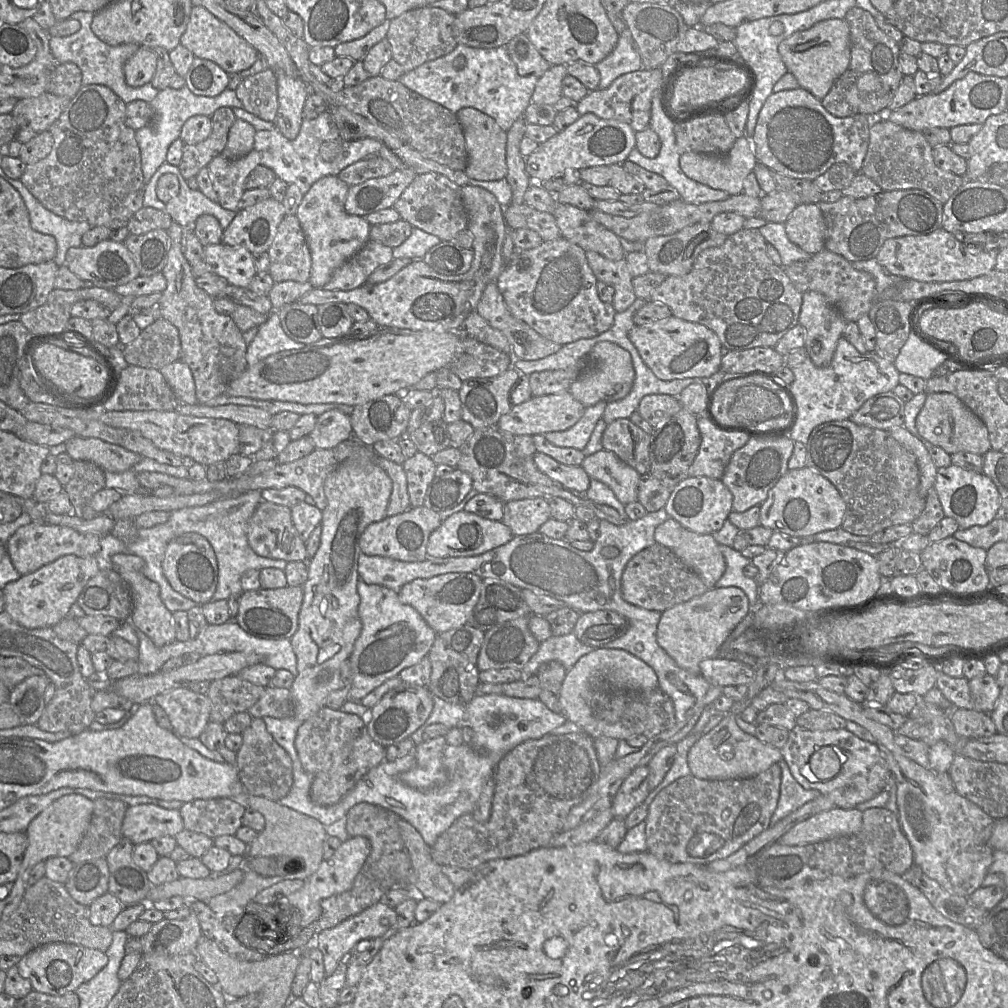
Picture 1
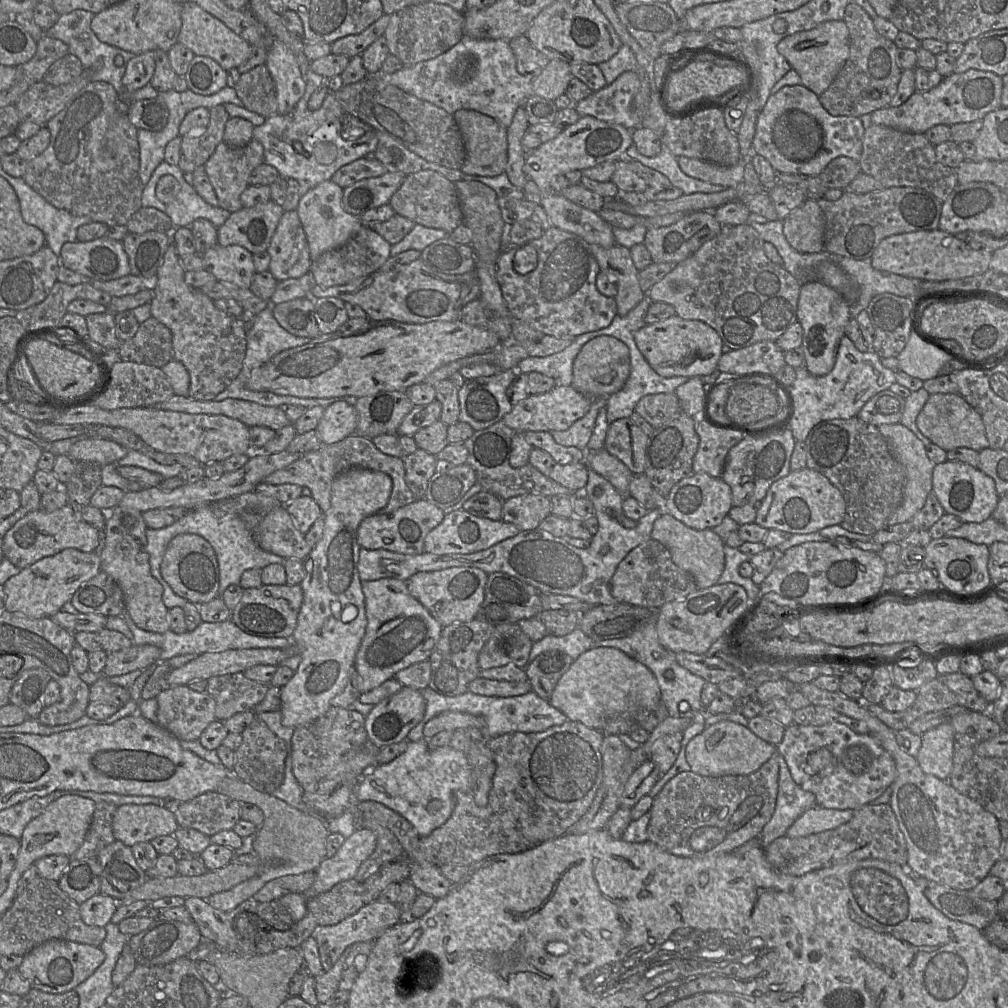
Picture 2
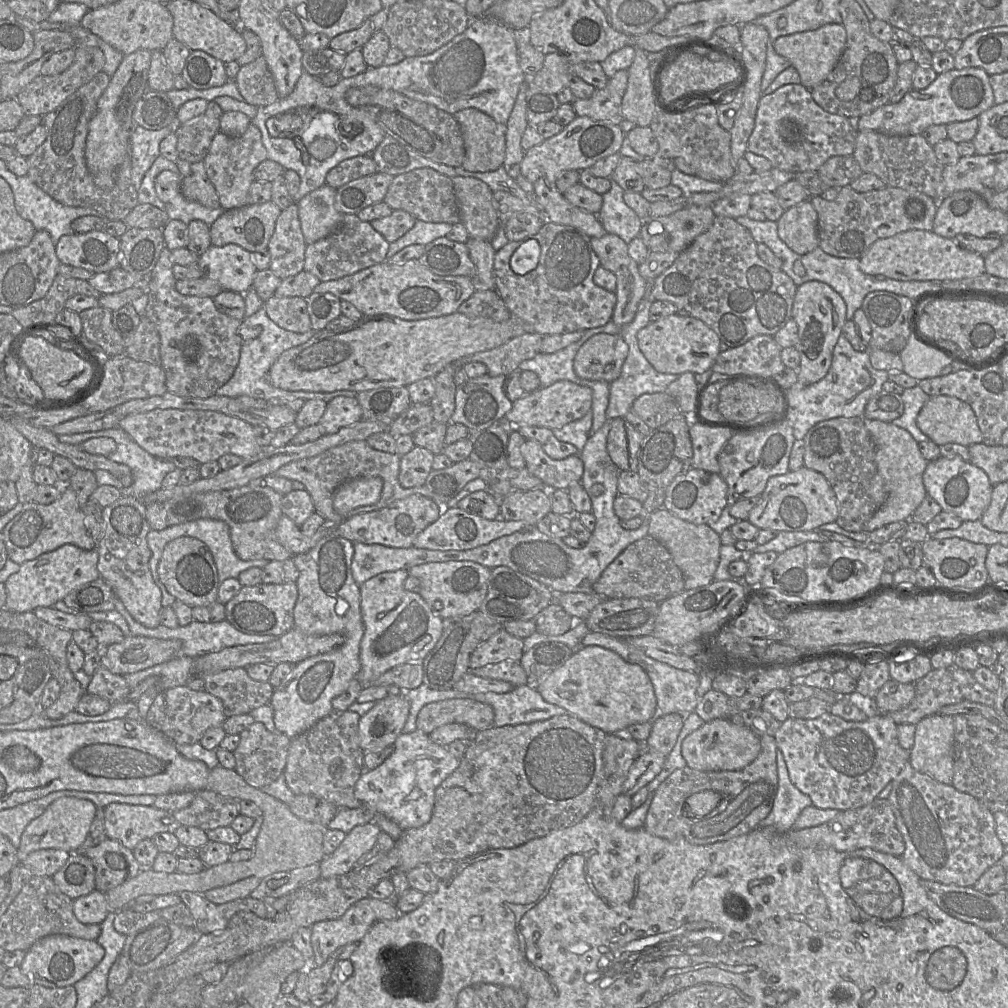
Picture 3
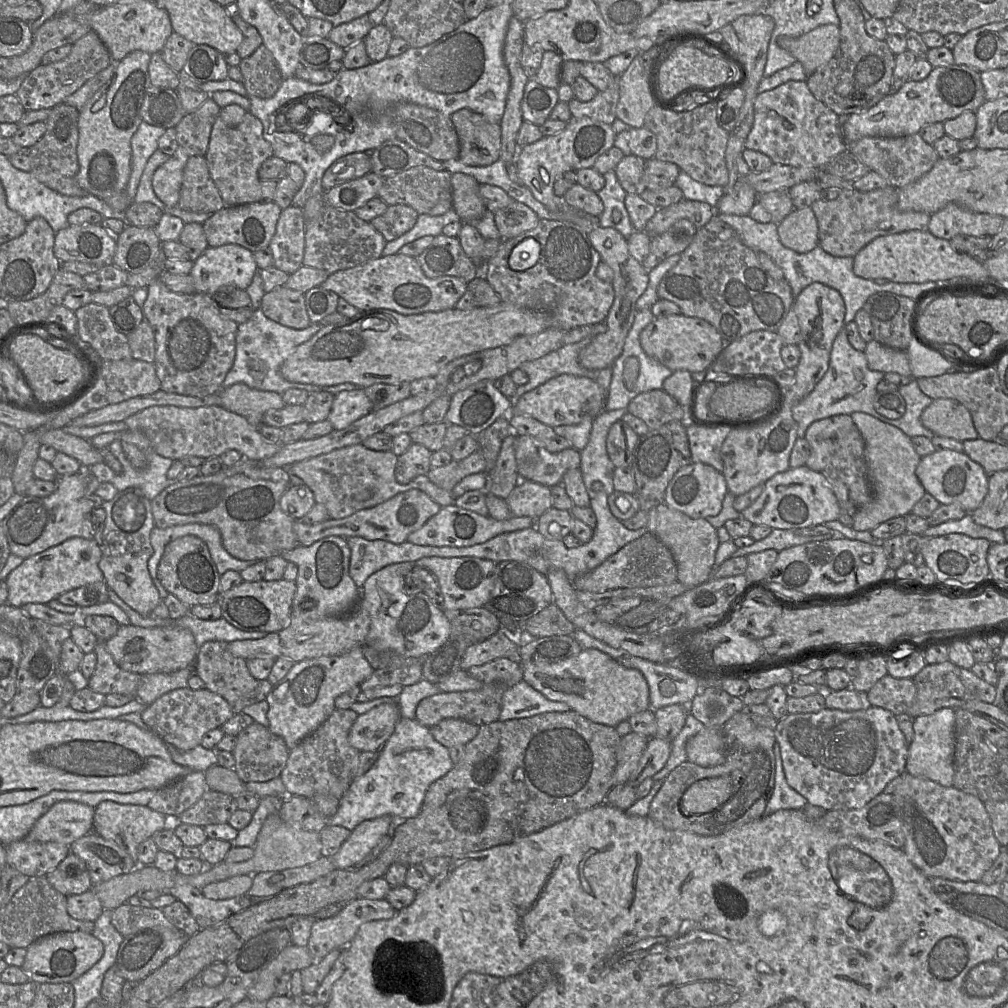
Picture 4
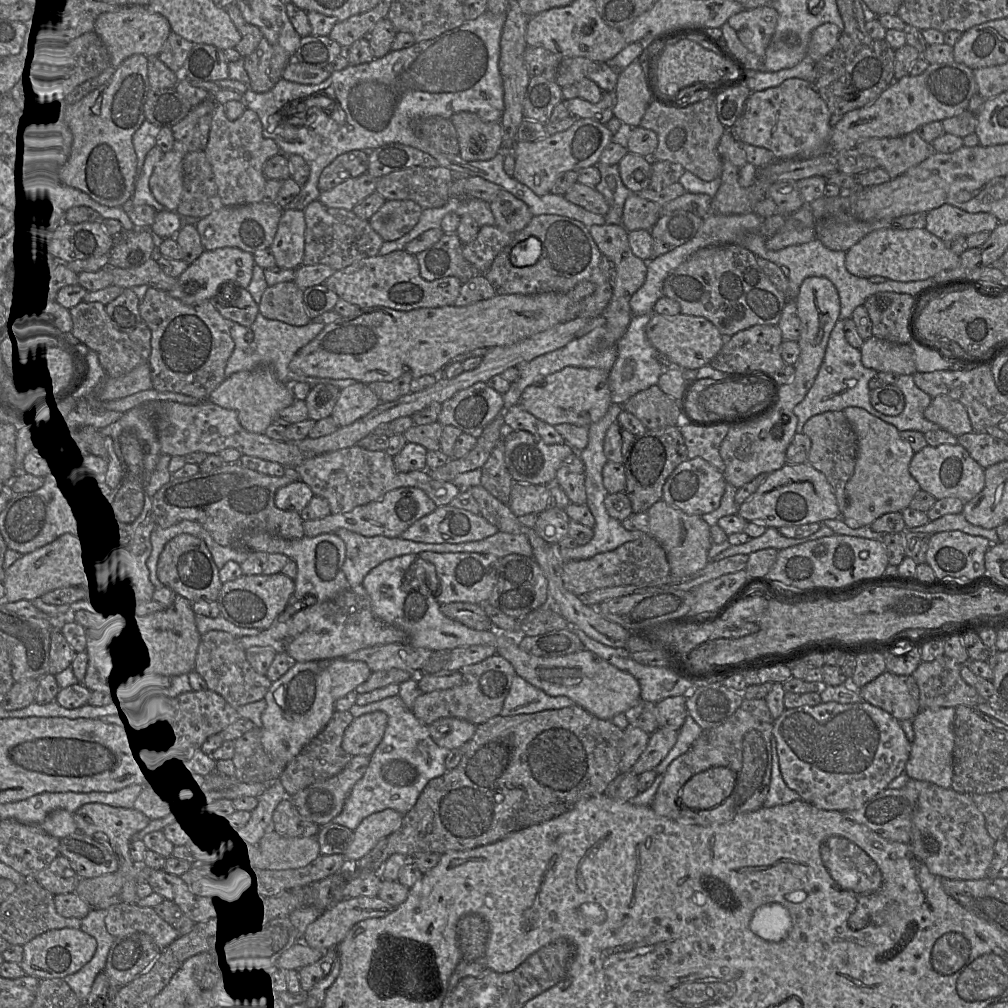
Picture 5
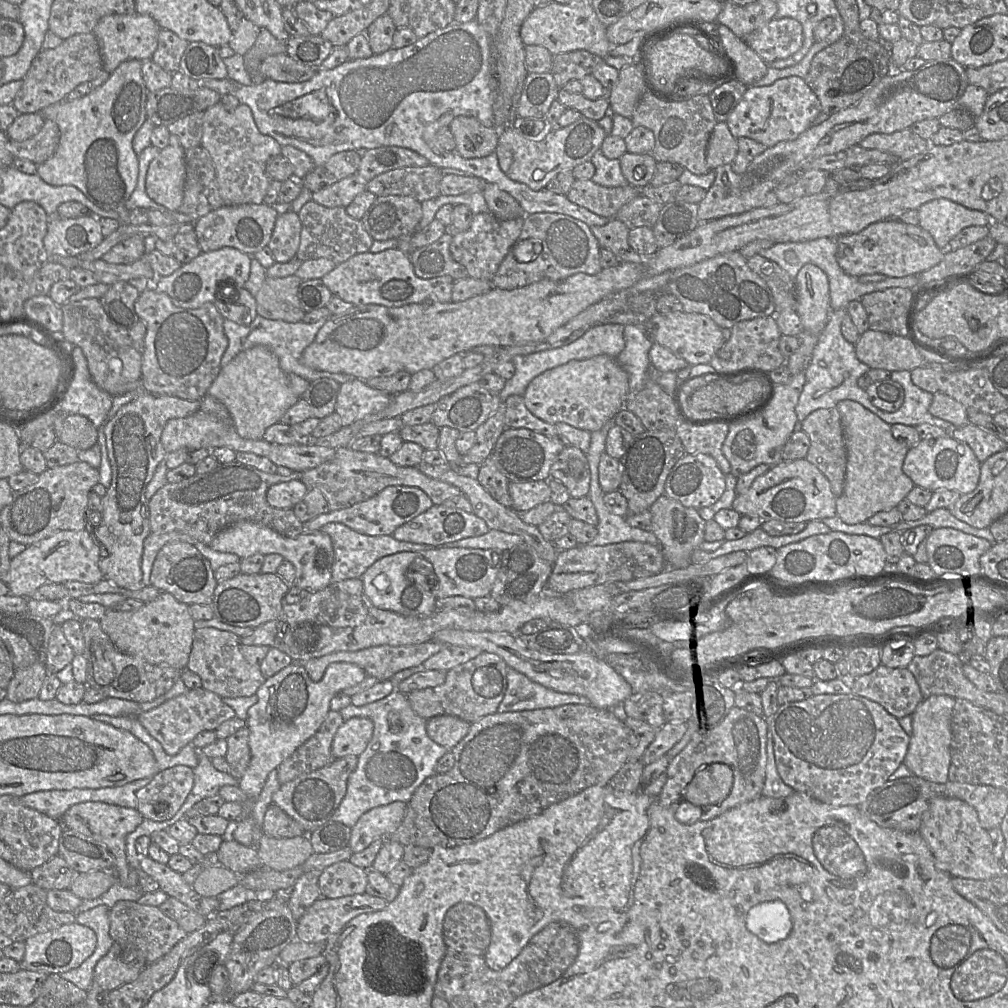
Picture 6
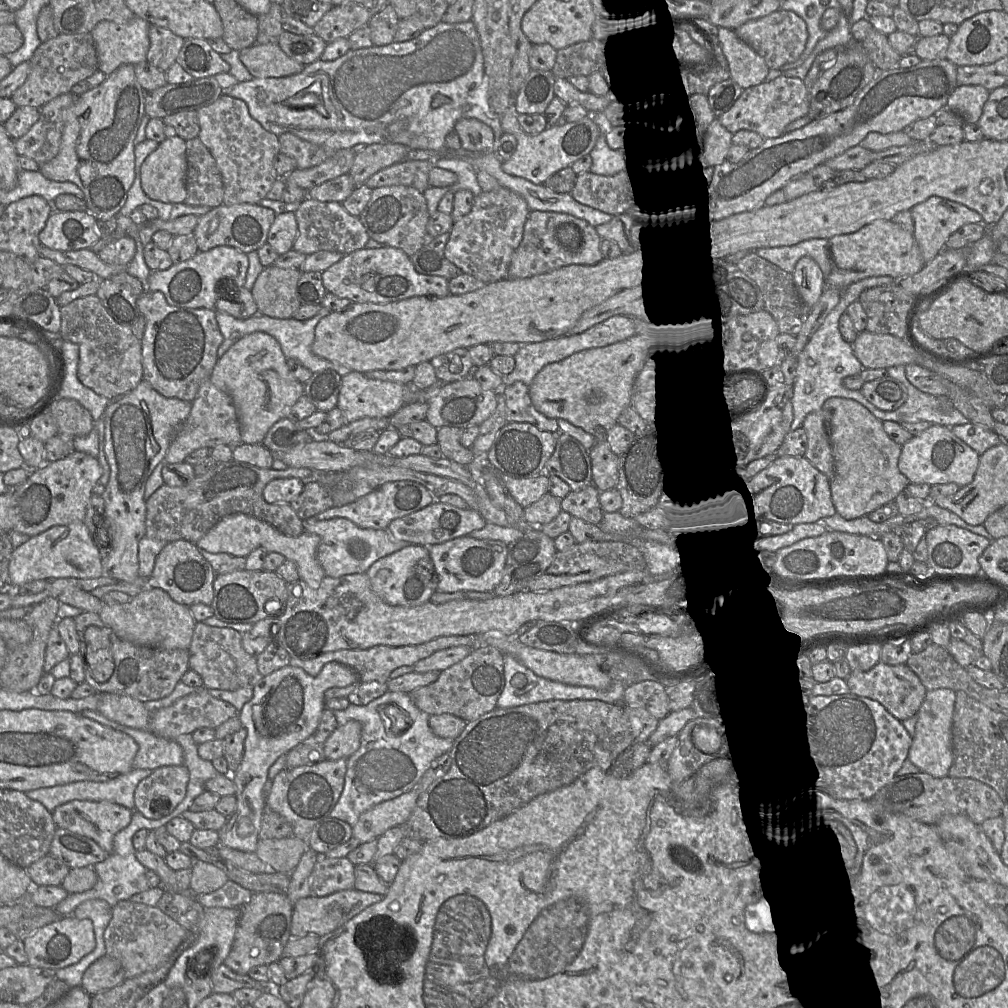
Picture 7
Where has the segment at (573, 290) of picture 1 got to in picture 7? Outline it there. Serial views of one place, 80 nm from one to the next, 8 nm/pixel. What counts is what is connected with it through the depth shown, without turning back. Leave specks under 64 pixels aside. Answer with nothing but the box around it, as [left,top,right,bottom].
[508,211,603,279]

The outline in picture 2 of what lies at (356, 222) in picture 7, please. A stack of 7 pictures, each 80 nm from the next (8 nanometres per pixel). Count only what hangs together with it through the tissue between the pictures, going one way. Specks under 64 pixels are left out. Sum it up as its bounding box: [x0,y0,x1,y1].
[309,224,391,287]

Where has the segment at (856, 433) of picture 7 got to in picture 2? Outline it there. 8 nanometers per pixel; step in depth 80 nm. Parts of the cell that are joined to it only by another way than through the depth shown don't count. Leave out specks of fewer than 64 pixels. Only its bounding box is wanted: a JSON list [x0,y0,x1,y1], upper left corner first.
[878,423,936,526]

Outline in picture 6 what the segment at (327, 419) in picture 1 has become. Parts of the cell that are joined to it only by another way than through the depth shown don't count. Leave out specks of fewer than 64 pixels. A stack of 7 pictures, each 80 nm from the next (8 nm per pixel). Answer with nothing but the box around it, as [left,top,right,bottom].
[335,378,391,426]

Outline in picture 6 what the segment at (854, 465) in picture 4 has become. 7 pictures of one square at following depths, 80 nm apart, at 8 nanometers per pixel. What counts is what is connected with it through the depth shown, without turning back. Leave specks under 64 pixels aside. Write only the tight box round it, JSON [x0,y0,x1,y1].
[802,407,847,497]

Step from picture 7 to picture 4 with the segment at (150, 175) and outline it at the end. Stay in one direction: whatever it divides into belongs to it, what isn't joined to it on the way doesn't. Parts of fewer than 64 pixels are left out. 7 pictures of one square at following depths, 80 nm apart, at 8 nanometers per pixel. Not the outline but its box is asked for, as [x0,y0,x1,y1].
[152,156,183,208]

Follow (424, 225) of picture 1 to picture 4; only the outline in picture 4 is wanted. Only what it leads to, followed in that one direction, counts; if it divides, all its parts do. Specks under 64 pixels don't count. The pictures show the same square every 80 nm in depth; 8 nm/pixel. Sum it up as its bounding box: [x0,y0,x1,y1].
[378,166,453,216]

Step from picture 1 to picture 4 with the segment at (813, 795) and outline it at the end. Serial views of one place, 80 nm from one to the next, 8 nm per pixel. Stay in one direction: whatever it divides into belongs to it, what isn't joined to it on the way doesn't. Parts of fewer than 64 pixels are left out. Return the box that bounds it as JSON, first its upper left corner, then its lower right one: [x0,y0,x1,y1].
[763,741,808,817]

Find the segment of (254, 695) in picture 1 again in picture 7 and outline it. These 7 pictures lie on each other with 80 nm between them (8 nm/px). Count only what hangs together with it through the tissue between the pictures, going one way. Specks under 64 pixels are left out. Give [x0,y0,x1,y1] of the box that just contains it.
[188,622,264,689]

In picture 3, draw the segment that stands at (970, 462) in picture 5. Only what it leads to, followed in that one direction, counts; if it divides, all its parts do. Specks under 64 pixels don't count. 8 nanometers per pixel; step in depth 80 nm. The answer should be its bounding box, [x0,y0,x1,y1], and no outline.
[923,456,993,522]

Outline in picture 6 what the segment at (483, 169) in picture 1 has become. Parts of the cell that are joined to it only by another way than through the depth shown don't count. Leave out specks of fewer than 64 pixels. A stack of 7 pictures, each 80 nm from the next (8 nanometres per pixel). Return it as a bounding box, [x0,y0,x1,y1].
[449,116,499,158]

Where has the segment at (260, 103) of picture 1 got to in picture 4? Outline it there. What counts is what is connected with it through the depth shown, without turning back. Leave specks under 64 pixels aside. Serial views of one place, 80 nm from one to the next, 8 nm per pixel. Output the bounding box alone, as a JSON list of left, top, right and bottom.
[239,44,283,98]

